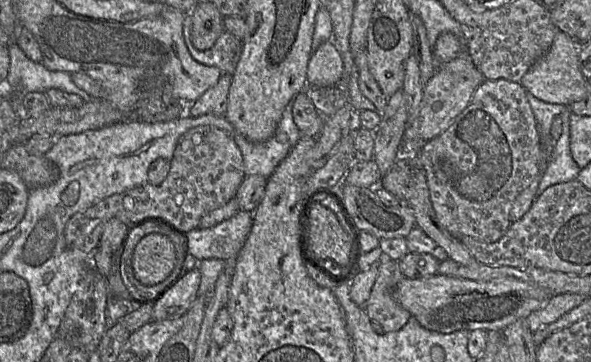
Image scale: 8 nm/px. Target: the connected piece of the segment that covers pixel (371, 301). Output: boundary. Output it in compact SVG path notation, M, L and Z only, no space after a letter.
M384 254L378 262L378 275L364 310L372 321L378 322L385 333L400 330L411 314L394 298L394 290L405 278L394 261Z

